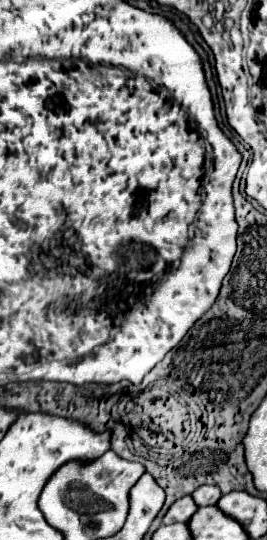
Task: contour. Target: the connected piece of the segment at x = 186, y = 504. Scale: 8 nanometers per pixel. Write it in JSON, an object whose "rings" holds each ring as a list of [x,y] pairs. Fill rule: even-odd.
{"rings":[[[182,496],[180,500],[176,500],[170,508],[168,508],[168,512],[164,514],[164,524],[172,524],[172,522],[188,522],[190,520],[190,516],[196,512],[196,504],[194,504],[194,500],[190,498],[190,496]]]}

